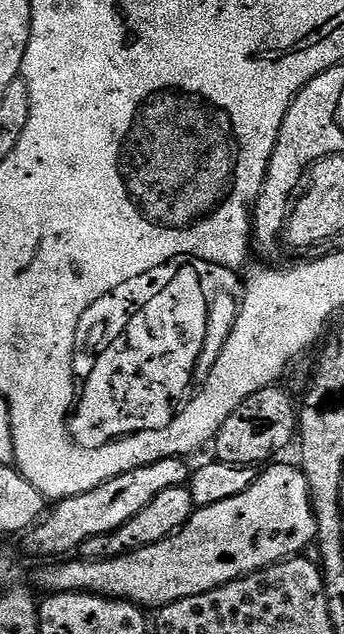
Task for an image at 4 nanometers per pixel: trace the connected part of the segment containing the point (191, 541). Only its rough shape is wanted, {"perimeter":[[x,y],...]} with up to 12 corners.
{"perimeter":[[301,466],[197,508],[164,541],[43,573],[50,593],[143,609],[301,556],[318,533]]}

